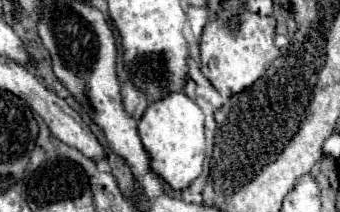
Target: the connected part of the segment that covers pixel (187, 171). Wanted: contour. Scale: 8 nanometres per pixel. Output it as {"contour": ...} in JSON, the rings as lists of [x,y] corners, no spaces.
{"contour":[[[172,93],[156,103],[150,103],[140,117],[138,133],[144,147],[152,155],[152,169],[176,191],[190,187],[190,183],[200,175],[206,151],[204,139],[204,113],[200,107],[184,93]]]}

